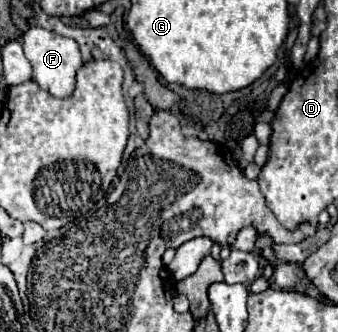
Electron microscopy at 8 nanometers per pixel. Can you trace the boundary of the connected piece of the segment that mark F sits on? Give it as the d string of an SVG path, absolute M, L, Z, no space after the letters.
M32 25L24 35L22 35L22 47L24 53L32 65L32 81L36 81L44 91L52 93L54 97L70 97L74 91L74 77L78 67L82 65L82 57L80 57L80 49L76 45L76 41L56 35L52 31L46 31L38 25Z

